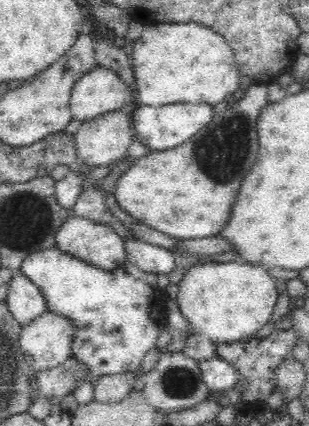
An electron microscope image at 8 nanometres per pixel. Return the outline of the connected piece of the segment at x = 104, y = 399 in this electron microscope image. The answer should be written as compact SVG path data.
M137 374L107 375L94 382L94 399L102 404L118 404L132 391Z

